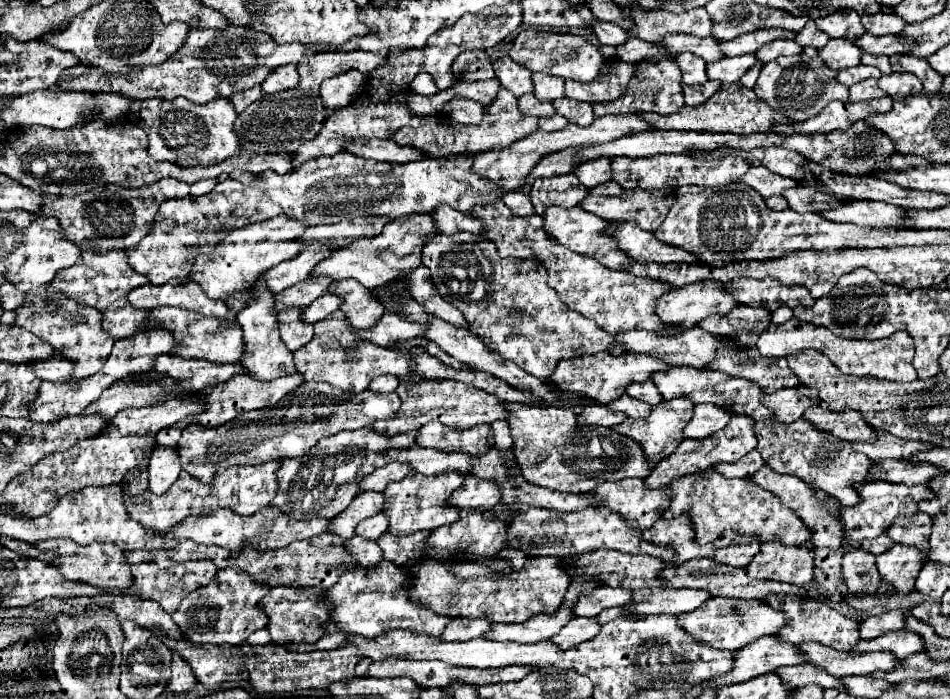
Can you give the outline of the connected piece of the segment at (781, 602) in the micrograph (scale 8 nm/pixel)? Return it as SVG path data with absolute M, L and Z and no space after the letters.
M769 595L765 599L765 603L769 603L775 609L781 609L789 615L789 623L777 633L777 637L787 643L797 645L803 641L819 641L819 643L829 645L839 651L851 651L851 647L855 643L859 643L859 623L837 613L835 609L827 607L823 601L815 601L815 599L803 601L797 595Z

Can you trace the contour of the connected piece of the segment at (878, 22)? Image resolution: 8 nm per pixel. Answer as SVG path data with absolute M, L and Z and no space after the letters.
M875 13L875 15L863 15L863 27L871 35L897 35L903 31L905 21L895 13Z

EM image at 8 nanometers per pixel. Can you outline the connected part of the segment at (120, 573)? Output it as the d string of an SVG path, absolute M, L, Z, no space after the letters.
M55 539L51 541L51 551L61 555L59 563L53 563L61 569L65 579L71 581L83 581L95 587L119 587L127 589L131 587L131 565L127 559L123 559L123 551L115 547L115 543L91 543L91 545L77 545L67 539Z

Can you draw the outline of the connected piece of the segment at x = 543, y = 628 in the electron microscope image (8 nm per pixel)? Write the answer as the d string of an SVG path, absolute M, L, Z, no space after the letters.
M573 579L565 599L559 607L559 611L551 615L533 615L527 619L527 623L515 623L515 625L505 625L505 623L493 623L491 631L487 633L487 639L493 641L517 641L517 643L537 643L537 641L547 641L551 635L557 635L563 625L567 625L575 613L575 599L583 595L583 591L595 591L595 587L601 587L597 579Z

